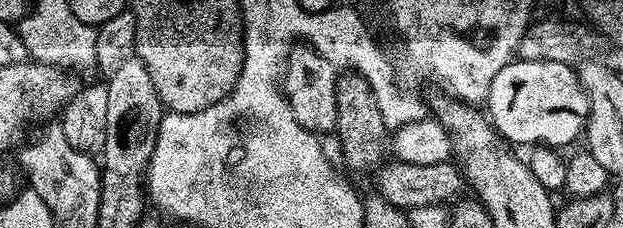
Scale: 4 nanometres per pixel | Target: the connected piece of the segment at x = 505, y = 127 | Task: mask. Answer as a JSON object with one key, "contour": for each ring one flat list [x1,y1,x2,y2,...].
{"contour":[[512,59,510,64,497,70,497,78,487,88,485,103,489,119,504,141,512,145,544,144,554,150,562,150,584,135,590,110,587,91,580,84,576,69,548,60]]}

